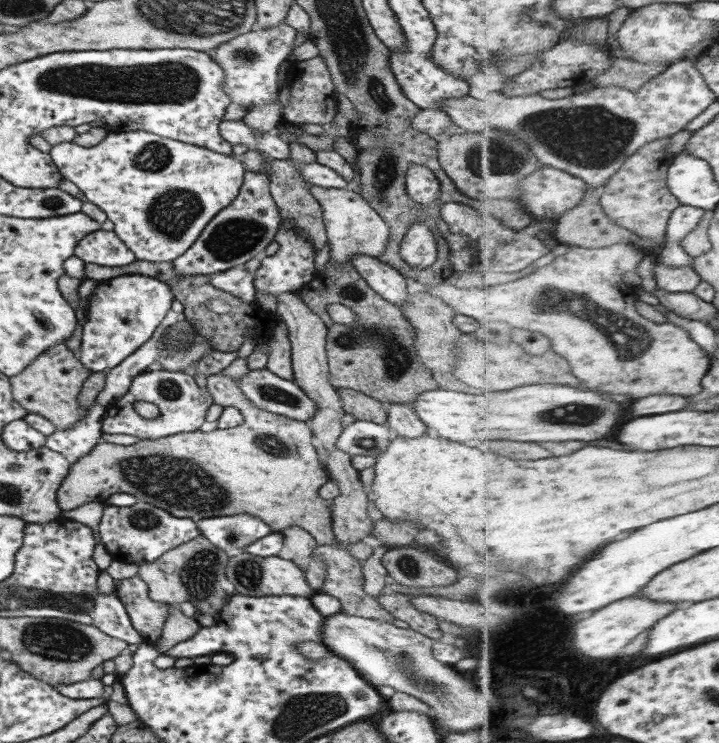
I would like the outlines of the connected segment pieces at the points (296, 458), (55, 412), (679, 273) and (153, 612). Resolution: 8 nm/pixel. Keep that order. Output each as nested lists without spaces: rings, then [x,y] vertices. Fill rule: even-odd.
[[[215,373],[207,376],[204,387],[207,388],[213,404],[237,408],[243,422],[228,429],[209,432],[197,430],[156,439],[139,439],[127,446],[101,441],[85,456],[70,464],[56,492],[56,502],[60,511],[75,510],[89,502],[104,505],[109,496],[124,492],[131,494],[138,502],[151,504],[177,519],[197,522],[203,518],[219,517],[221,514],[253,514],[259,516],[273,532],[299,526],[314,538],[317,547],[331,547],[331,544],[335,546],[328,501],[323,501],[316,494],[317,488],[329,480],[329,476],[318,461],[314,449],[316,443],[313,441],[309,424],[255,408],[241,394],[241,390],[235,384],[235,378]]]
[[[59,342],[41,352],[20,373],[8,377],[8,380],[13,400],[28,413],[39,414],[49,420],[58,431],[71,428],[73,423],[87,413],[87,408],[77,404],[77,393],[89,374],[90,371],[73,356],[65,342]]]
[[[655,256],[655,278],[658,288],[666,292],[694,292],[699,286],[702,278],[693,266],[667,265],[658,260]]]
[[[137,575],[121,579],[112,593],[121,601],[132,628],[141,635],[142,642],[150,647],[159,640],[169,616],[167,605],[151,600],[147,596],[146,584]]]

